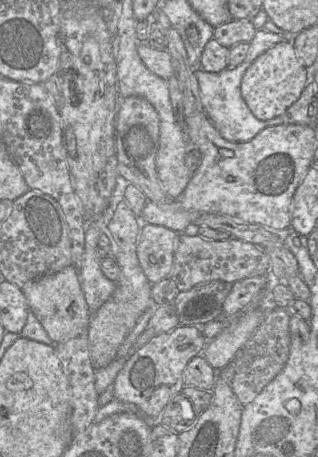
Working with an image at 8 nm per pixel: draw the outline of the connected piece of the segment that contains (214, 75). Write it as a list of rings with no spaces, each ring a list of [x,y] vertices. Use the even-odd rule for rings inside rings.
[[[244,59],[244,61],[234,69],[223,69],[219,72],[206,72],[201,69],[194,72],[198,80],[204,112],[220,135],[230,142],[247,142],[267,127],[284,124],[282,115],[262,121],[257,119],[248,108],[241,94],[242,77],[252,64],[245,63],[246,61],[247,59]]]

